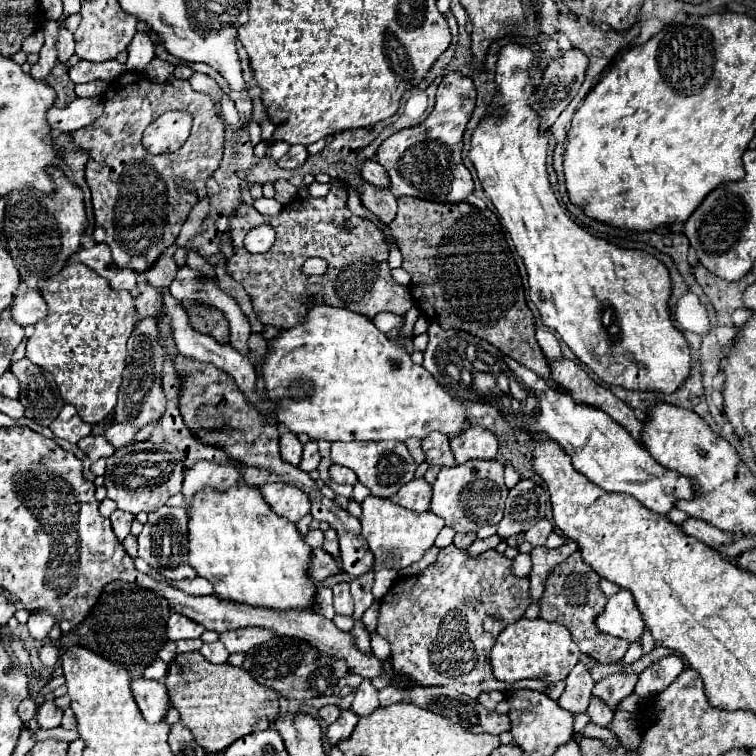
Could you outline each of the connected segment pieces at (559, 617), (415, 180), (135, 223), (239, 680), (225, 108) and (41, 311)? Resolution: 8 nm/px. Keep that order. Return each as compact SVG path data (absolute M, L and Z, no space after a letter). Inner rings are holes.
M575 551L569 559L553 567L545 581L545 591L541 595L541 611L539 617L545 621L561 623L569 629L573 643L579 647L581 653L591 655L597 663L617 663L629 649L629 643L623 639L617 639L613 635L603 635L595 627L595 617L603 611L607 603L607 597L599 589L599 575L583 563L579 551ZM571 561L571 563L567 563Z
M459 71L447 73L437 89L437 101L435 101L435 109L431 111L431 115L421 125L397 131L395 135L391 135L389 139L385 139L381 143L381 147L375 155L375 161L379 161L385 167L385 171L389 173L389 177L391 177L389 191L395 197L411 195L411 197L419 197L419 199L433 201L433 203L463 203L463 201L467 201L467 197L473 193L475 185L473 185L473 177L471 177L469 169L461 161L461 151L463 151L463 133L465 133L471 113L475 109L475 97L477 97L475 85L469 77L461 75Z
M127 71L109 85L109 89L103 95L103 101L105 101L105 109L101 117L73 133L73 143L91 153L85 169L85 177L93 193L93 213L97 221L93 237L97 243L109 245L113 253L113 261L119 267L129 267L137 273L143 273L147 271L147 267L151 267L151 263L155 263L155 259L159 259L159 255L163 255L167 247L175 243L193 205L199 203L203 197L207 197L207 181L219 169L219 163L223 157L225 123L217 115L217 107L213 99L205 93L193 91L189 81L183 81L183 79L175 79L173 83L159 85L149 81L149 77L143 73ZM177 109L193 115L193 129L189 139L181 149L173 153L163 153L163 155L149 153L141 145L141 133L161 113L177 111Z
M199 651L181 653L169 663L167 691L171 705L179 709L183 723L207 753L221 753L251 731L269 729L279 717L279 695L257 683L243 667L213 665Z
M223 93L225 97L219 101L221 103L221 113L223 113L223 119L227 119L227 123L235 125L241 129L241 123L239 123L239 117L237 117L237 109L233 105L233 101L227 97L227 93Z
M31 289L25 295L15 297L15 301L11 305L11 317L21 327L35 325L45 315L47 315L47 305L45 305L45 301L37 289Z

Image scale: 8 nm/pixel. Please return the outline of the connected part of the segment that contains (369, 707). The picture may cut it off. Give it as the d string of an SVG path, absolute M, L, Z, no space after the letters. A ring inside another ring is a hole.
M365 679L359 689L355 691L355 699L351 703L351 711L357 713L357 717L365 717L371 715L371 711L375 711L379 707L379 699L377 699L377 689L371 685L369 679Z

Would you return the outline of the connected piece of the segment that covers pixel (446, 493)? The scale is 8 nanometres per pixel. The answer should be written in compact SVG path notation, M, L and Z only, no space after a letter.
M469 461L465 465L443 467L433 485L431 511L445 519L445 525L459 533L479 531L483 525L499 523L505 511L509 489L503 483L503 465L497 461Z

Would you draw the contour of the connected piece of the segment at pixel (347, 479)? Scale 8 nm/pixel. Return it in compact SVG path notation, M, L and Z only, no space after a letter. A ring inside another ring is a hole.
M331 465L329 475L331 475L331 479L337 481L337 483L349 483L349 485L355 485L355 483L357 483L357 475L355 475L351 469L343 467L343 465Z

